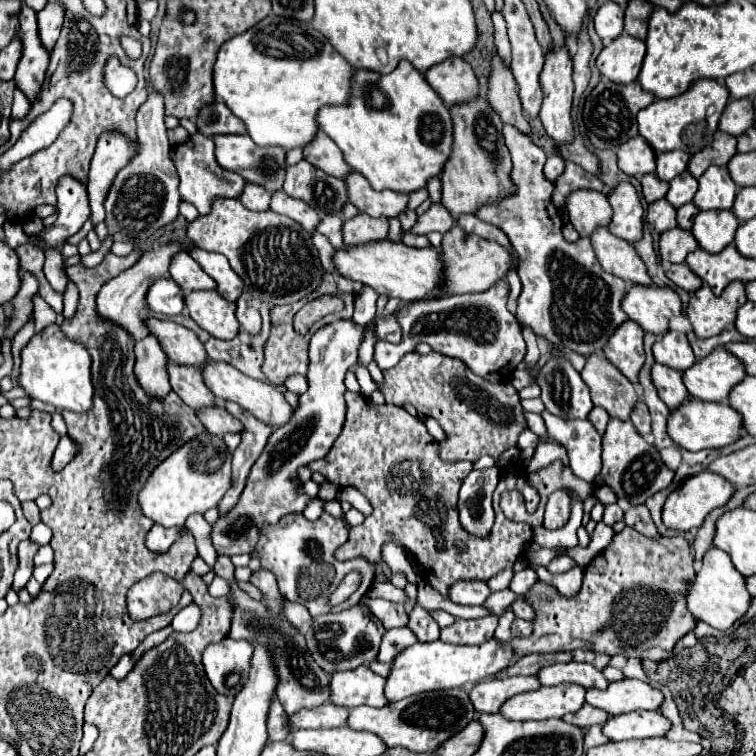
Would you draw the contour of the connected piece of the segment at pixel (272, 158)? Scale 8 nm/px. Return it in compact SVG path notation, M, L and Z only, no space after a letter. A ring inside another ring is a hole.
M218 134L218 136L214 136L214 144L216 144L216 160L220 166L224 166L224 170L232 170L232 172L240 174L246 182L264 186L268 192L282 190L284 170L286 170L286 150L284 148L256 146L248 134L244 134L244 136Z

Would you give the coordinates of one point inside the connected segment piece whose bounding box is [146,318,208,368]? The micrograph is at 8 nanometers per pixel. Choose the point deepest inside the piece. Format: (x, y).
(181, 345)

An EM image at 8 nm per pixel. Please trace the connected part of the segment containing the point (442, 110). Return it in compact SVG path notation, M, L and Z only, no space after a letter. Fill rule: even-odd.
M400 62L392 74L376 74L356 70L352 78L352 98L348 106L324 106L318 112L318 126L324 130L336 146L342 150L344 160L354 172L360 172L374 190L394 190L400 194L412 194L426 188L430 178L440 178L444 164L452 152L452 118L450 108L432 90L426 78L408 62Z

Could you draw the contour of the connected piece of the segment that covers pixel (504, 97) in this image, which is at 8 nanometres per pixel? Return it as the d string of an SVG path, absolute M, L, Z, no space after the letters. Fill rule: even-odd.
M494 54L494 62L492 62L488 102L500 114L504 124L516 126L516 130L520 130L522 134L530 134L530 124L528 124L526 116L522 114L516 80L514 80L510 68L502 64L498 54Z

